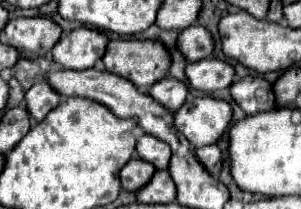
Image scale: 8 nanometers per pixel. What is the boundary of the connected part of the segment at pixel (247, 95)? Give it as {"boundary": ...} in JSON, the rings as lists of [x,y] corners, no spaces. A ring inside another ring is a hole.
{"boundary":[[[246,76],[242,80],[236,80],[230,86],[230,92],[232,92],[232,98],[240,104],[240,108],[248,116],[276,108],[274,88],[268,80],[260,76]]]}

